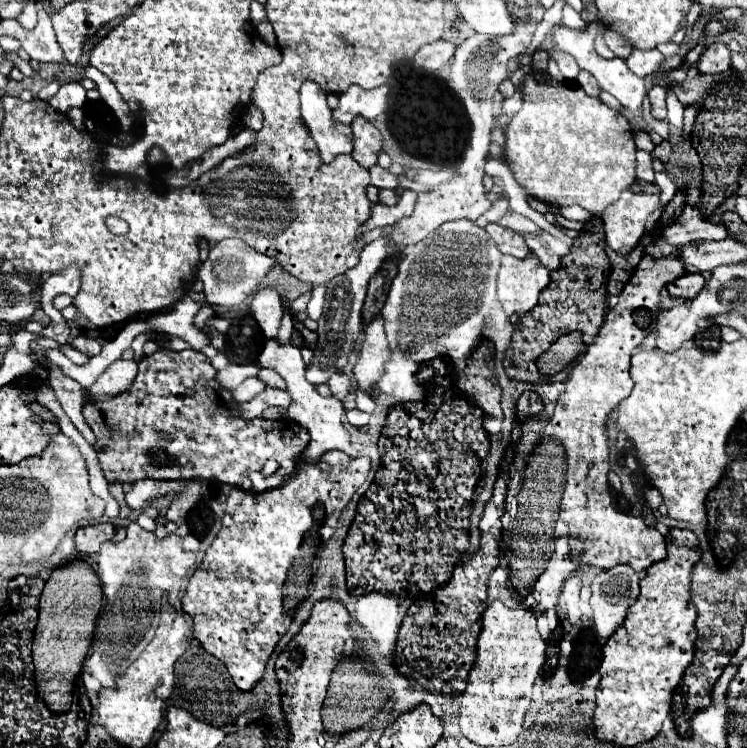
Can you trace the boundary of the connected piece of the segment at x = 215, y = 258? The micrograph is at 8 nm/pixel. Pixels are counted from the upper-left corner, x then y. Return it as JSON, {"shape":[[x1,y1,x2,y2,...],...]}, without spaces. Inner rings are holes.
{"shape":[[224,239,220,241,216,247,210,249,208,259,202,263,198,277,204,283,204,303,196,303,194,307,204,307,204,305,212,305,212,307,234,307,244,303,254,291,256,287,262,283,264,275,270,271,270,267,276,261,268,255,262,255,258,251,254,251,252,247,248,247,242,239]]}

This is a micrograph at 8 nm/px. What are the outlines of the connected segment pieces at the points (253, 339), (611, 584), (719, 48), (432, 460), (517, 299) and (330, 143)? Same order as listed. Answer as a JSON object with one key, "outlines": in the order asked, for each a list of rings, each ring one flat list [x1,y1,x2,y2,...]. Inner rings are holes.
{"outlines":[[[242,315,232,319,232,325,226,333,226,351,224,355,232,363,256,363,260,351,264,349,266,337,258,329,258,323,252,315]],[[618,565,610,571,602,571,592,583,592,621,600,637,608,639,626,617,628,607,638,597,638,573,628,565]],[[714,43,704,49,698,61,698,71,700,73,726,73,730,69,730,51,724,43]],[[442,359,428,363,428,371,418,375,432,385,428,387,426,399,422,403,396,405,386,417,378,441,380,469,370,489,360,499,358,513,344,541,346,587,352,595,366,595,368,591,396,591,396,595,412,595,412,599,432,595,436,587,442,587,444,581,452,577,456,563,470,547,470,521,466,519,472,513,476,485,486,469,490,439,482,427,482,411,454,393,452,379,446,377,446,367]],[[534,251,524,259,504,255,498,275,498,301,506,315,524,315,538,303,538,295,548,283,550,271]],[[306,81,300,89,302,117,320,149,322,163,330,163,336,155,352,153,352,127,338,123,326,103,326,93,314,81]]]}

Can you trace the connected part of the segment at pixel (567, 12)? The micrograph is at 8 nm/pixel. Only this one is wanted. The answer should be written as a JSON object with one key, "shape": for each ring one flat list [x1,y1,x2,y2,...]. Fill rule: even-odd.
{"shape":[[566,5,566,7,564,7,562,25,564,25,564,27,570,27,570,29,584,29,584,27,588,27,588,23,584,23,584,21,582,21,580,13,576,13,570,5]]}

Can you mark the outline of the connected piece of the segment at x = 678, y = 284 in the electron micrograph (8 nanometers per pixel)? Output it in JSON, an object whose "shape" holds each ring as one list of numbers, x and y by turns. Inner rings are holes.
{"shape":[[686,273,680,279,674,279,672,283,668,283,666,289,672,297,694,299,704,289,704,283,706,283,706,279,700,273]]}

